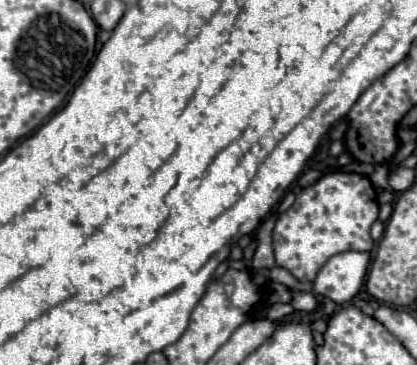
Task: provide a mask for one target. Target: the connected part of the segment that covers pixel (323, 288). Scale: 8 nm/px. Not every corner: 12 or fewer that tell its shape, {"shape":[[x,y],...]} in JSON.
{"shape":[[341,252],[313,280],[313,294],[335,304],[361,288],[369,252]]}

